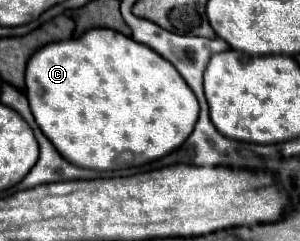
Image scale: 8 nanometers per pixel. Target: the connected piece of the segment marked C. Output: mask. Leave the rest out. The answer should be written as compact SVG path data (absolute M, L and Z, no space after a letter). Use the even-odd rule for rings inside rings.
M91 28L79 38L41 46L27 62L25 96L41 132L65 160L91 170L119 170L159 160L177 150L193 132L199 102L181 74L155 50L109 28Z

